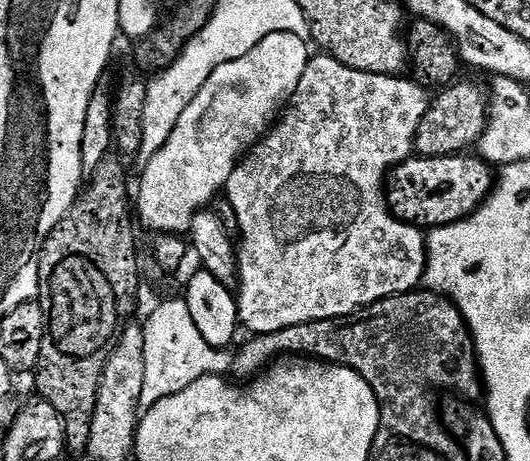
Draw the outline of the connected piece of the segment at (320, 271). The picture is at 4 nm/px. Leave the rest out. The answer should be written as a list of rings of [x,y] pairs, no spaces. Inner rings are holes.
[[[324,54],[314,55],[312,59],[310,59],[303,78],[299,78],[299,86],[297,89],[303,92],[303,94],[301,94],[301,96],[292,96],[289,99],[283,115],[278,119],[277,123],[273,125],[265,139],[246,155],[245,159],[237,165],[237,168],[231,174],[227,185],[227,197],[230,202],[232,202],[235,213],[238,214],[239,226],[241,227],[241,236],[239,239],[239,320],[244,327],[246,324],[246,326],[250,328],[250,333],[264,334],[266,332],[278,332],[284,328],[299,326],[300,324],[315,322],[316,320],[340,320],[342,318],[349,318],[354,314],[360,313],[362,310],[372,309],[373,305],[378,304],[381,300],[385,300],[388,296],[399,296],[406,292],[412,292],[422,283],[426,266],[426,233],[418,228],[417,225],[406,224],[404,220],[398,220],[396,216],[389,212],[384,193],[384,185],[390,170],[404,163],[405,160],[410,159],[410,157],[414,155],[417,131],[419,130],[420,123],[423,122],[424,116],[428,114],[431,107],[431,96],[428,96],[428,94],[424,92],[426,89],[422,87],[416,79],[401,79],[405,78],[402,78],[400,75],[384,76],[383,74],[371,74],[370,72],[351,70],[350,68],[344,68],[333,56]],[[369,94],[387,94],[387,96],[393,96],[393,110],[395,110],[395,142],[393,142],[393,144],[387,142],[387,148],[383,146],[383,150],[371,152],[369,170],[363,170],[363,174],[359,174],[359,180],[361,180],[363,186],[382,191],[379,194],[379,200],[375,200],[377,206],[373,206],[373,200],[363,200],[363,198],[361,198],[361,190],[355,186],[353,176],[351,176],[347,170],[343,172],[343,168],[339,170],[341,174],[337,174],[337,172],[297,172],[297,174],[293,174],[293,176],[289,178],[289,174],[293,172],[293,158],[285,156],[281,142],[285,140],[285,146],[287,146],[287,142],[291,140],[291,136],[295,136],[297,130],[303,130],[301,124],[305,124],[305,122],[307,122],[307,124],[323,124],[323,122],[333,120],[331,124],[335,126],[335,114],[345,114],[345,112],[349,110],[349,106],[357,106],[357,104],[359,104],[359,110],[361,110],[361,106],[369,106],[369,102],[371,102],[371,100],[369,100]]]

